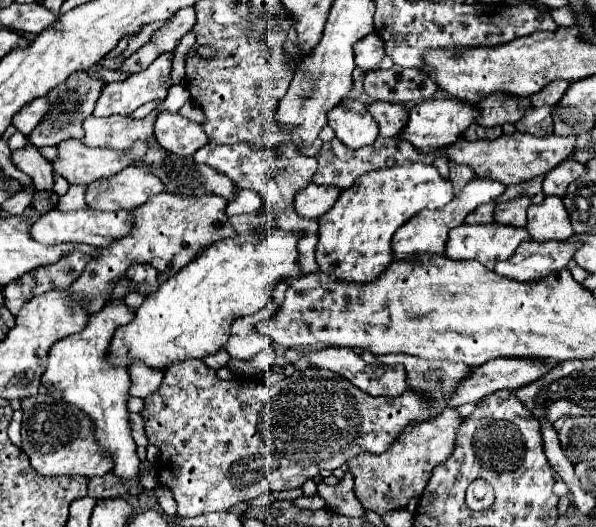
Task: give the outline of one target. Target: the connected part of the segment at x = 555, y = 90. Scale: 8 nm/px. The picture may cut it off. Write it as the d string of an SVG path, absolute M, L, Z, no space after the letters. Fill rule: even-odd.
M555 80L555 82L547 84L541 92L537 92L537 94L531 96L531 106L533 106L533 108L555 106L555 104L561 100L561 96L565 94L567 88L569 88L569 82L565 82L565 80Z

